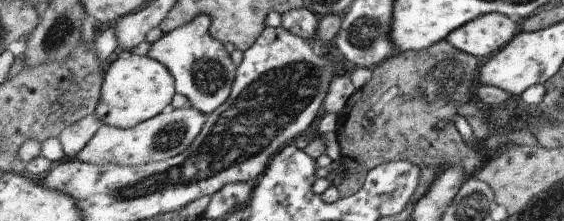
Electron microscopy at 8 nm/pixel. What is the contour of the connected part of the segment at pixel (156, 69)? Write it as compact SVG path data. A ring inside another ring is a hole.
M137 53L121 54L105 73L102 97L95 115L102 119L103 125L123 129L134 128L170 110L176 95L175 76L164 63L152 59L151 56Z

